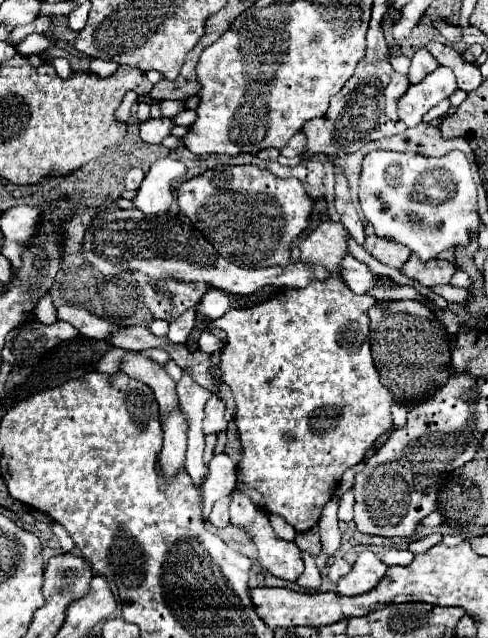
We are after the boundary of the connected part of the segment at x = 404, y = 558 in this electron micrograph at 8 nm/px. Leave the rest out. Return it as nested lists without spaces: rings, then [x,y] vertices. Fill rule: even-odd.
[[[387,551],[383,557],[381,557],[383,563],[387,565],[409,565],[413,561],[413,553],[411,551]]]

